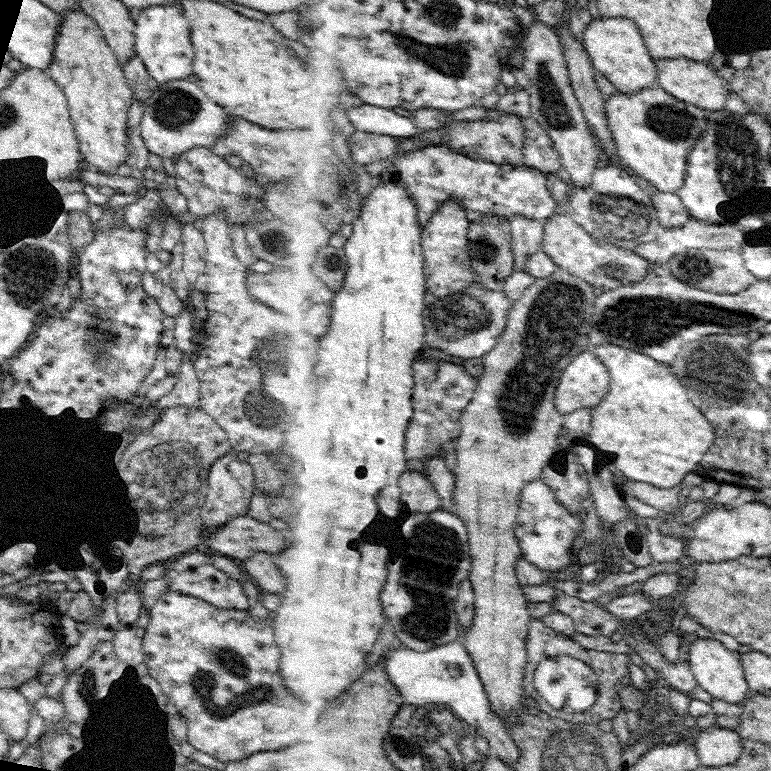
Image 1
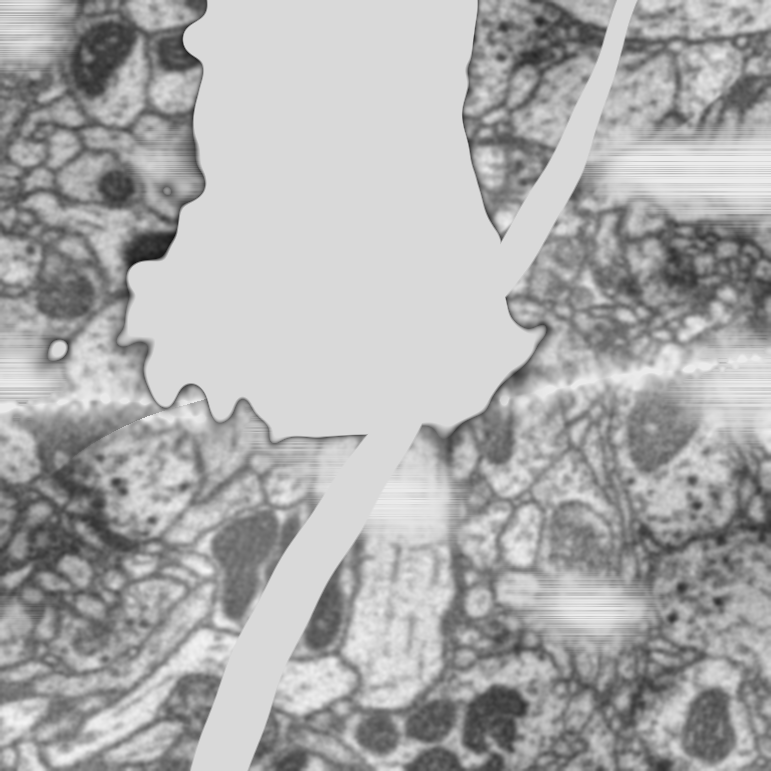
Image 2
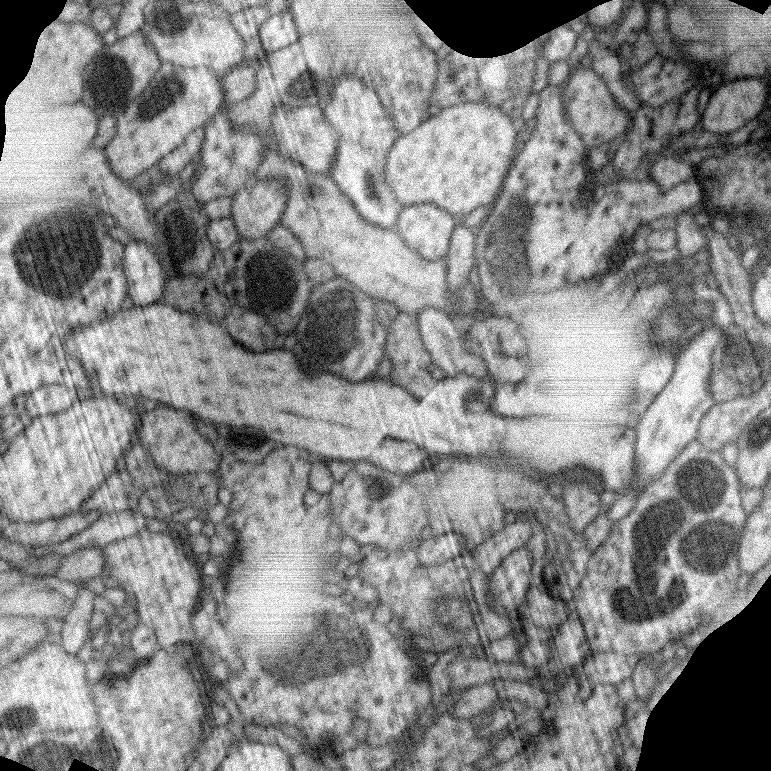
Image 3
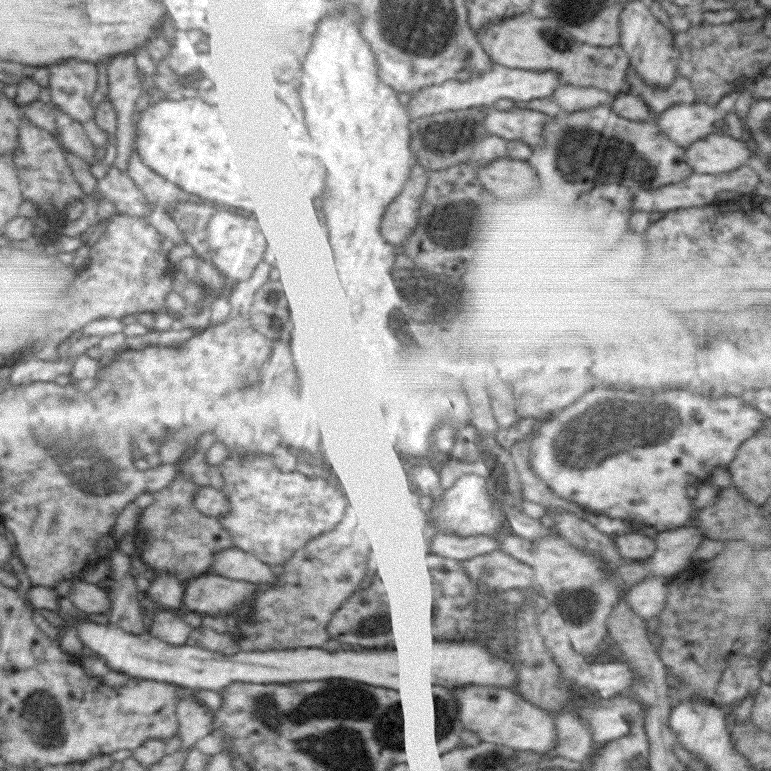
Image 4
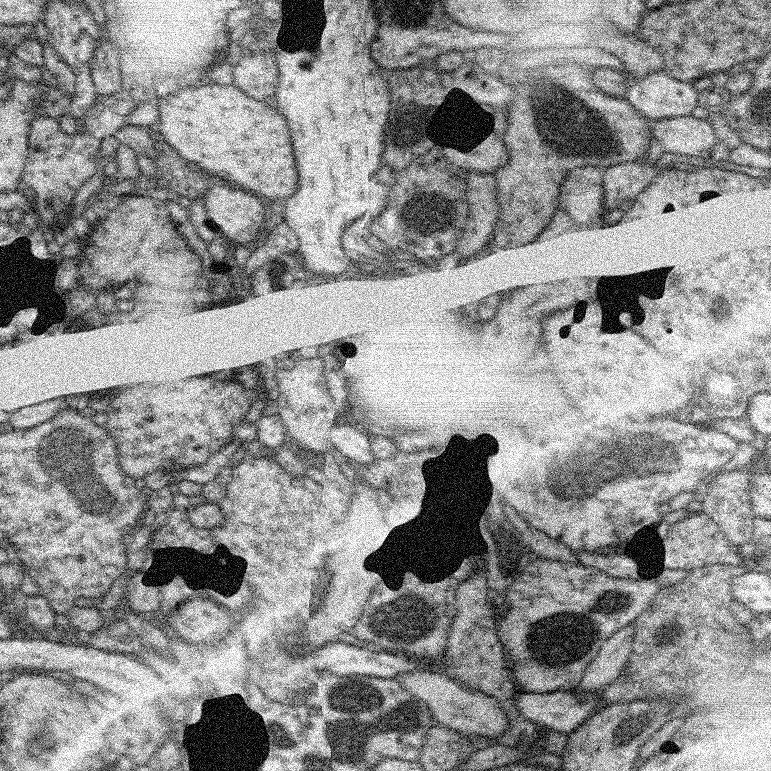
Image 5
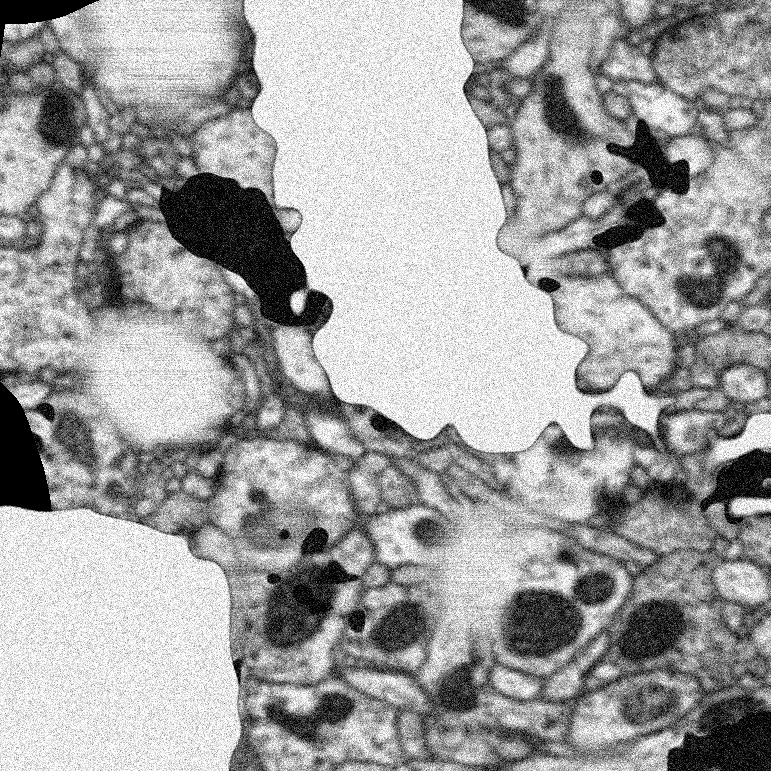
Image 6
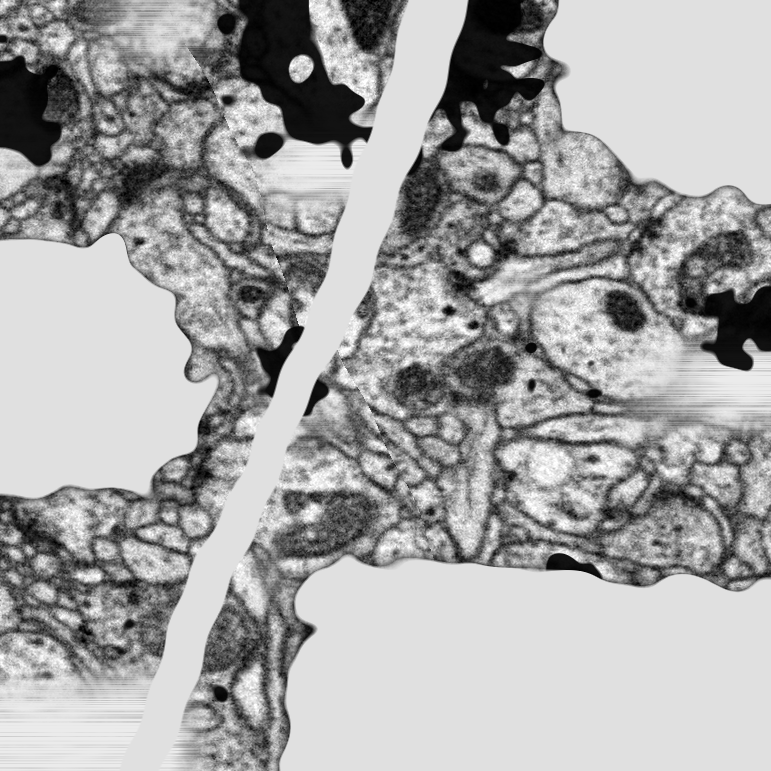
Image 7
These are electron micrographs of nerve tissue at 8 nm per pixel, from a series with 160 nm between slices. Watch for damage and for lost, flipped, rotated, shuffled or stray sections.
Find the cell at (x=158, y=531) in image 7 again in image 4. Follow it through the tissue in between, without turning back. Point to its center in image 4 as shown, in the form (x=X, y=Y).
(x=125, y=612)

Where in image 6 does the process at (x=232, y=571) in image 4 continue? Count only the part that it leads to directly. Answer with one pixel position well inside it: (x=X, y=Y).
(x=213, y=544)

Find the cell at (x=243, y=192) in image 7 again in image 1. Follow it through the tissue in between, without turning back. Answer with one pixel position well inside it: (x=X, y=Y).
(x=244, y=65)

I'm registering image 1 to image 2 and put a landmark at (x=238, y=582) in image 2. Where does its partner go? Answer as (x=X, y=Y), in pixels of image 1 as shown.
(x=439, y=595)

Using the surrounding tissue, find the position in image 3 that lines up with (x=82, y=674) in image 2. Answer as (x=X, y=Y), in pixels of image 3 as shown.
(x=764, y=249)

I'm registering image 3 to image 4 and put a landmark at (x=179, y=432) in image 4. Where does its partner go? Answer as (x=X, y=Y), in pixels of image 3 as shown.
(x=349, y=560)

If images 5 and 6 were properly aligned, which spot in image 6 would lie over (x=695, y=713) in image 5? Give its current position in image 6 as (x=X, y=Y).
(x=683, y=708)

